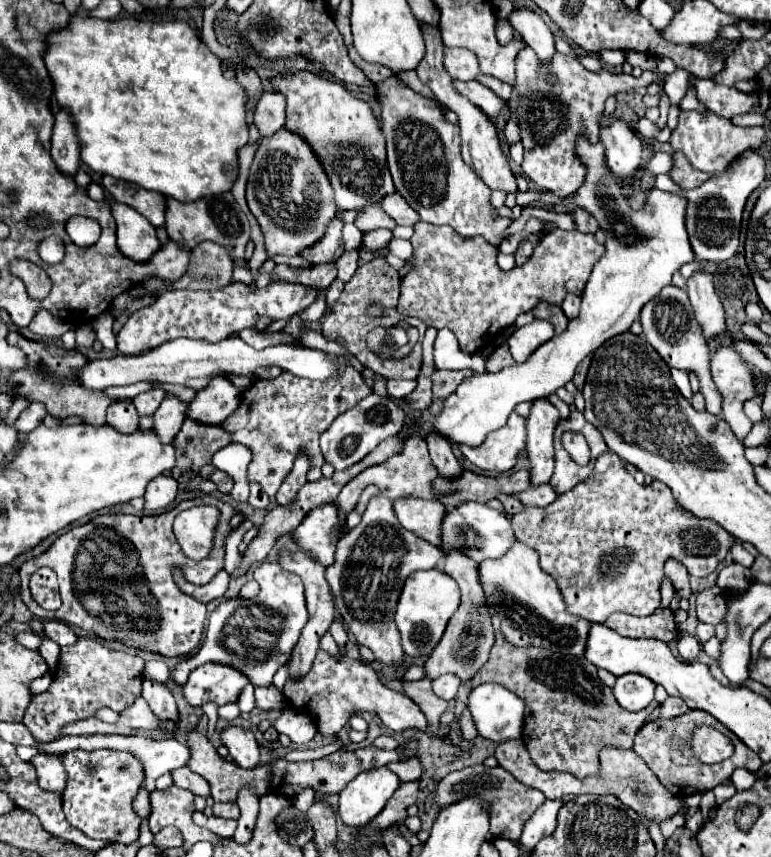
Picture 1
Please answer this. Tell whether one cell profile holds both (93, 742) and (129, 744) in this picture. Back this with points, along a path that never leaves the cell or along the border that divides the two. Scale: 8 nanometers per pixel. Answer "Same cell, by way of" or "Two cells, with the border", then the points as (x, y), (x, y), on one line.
Same cell, by way of (111, 741)

